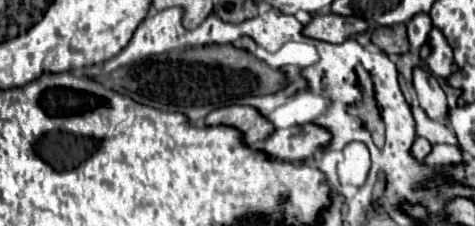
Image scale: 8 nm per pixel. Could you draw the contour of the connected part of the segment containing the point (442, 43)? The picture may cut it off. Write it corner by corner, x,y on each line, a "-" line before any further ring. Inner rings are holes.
437,29
437,35
441,35
441,37
435,37
435,41
431,41
429,39
429,43
431,43
431,55
427,57
427,63
429,63
429,69
435,73
435,75
439,75
439,77
451,77
453,73
457,73
459,71
459,67
457,67
457,63
455,63
455,59
453,59
453,49
449,47
449,43
445,41
445,37
443,37
443,33

